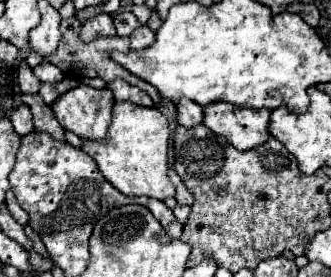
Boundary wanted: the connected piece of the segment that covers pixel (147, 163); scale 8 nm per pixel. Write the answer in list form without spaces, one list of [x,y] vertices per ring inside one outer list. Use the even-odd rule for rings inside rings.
[[[114,103],[108,137],[102,141],[82,139],[82,151],[88,153],[98,163],[100,173],[120,193],[146,195],[146,197],[154,197],[154,199],[164,201],[166,197],[174,197],[174,193],[176,193],[172,181],[168,179],[168,139],[170,139],[170,125],[168,125],[168,119],[158,109],[148,109],[148,107],[134,105],[134,103]]]

